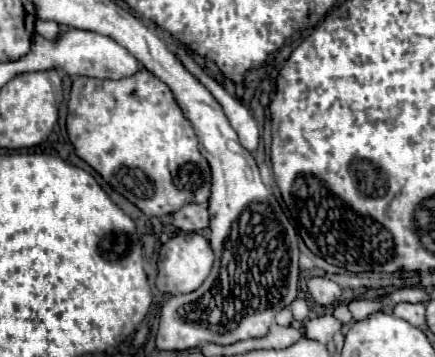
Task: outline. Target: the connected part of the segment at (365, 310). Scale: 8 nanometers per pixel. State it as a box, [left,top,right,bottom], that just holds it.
[347,299,385,321]

